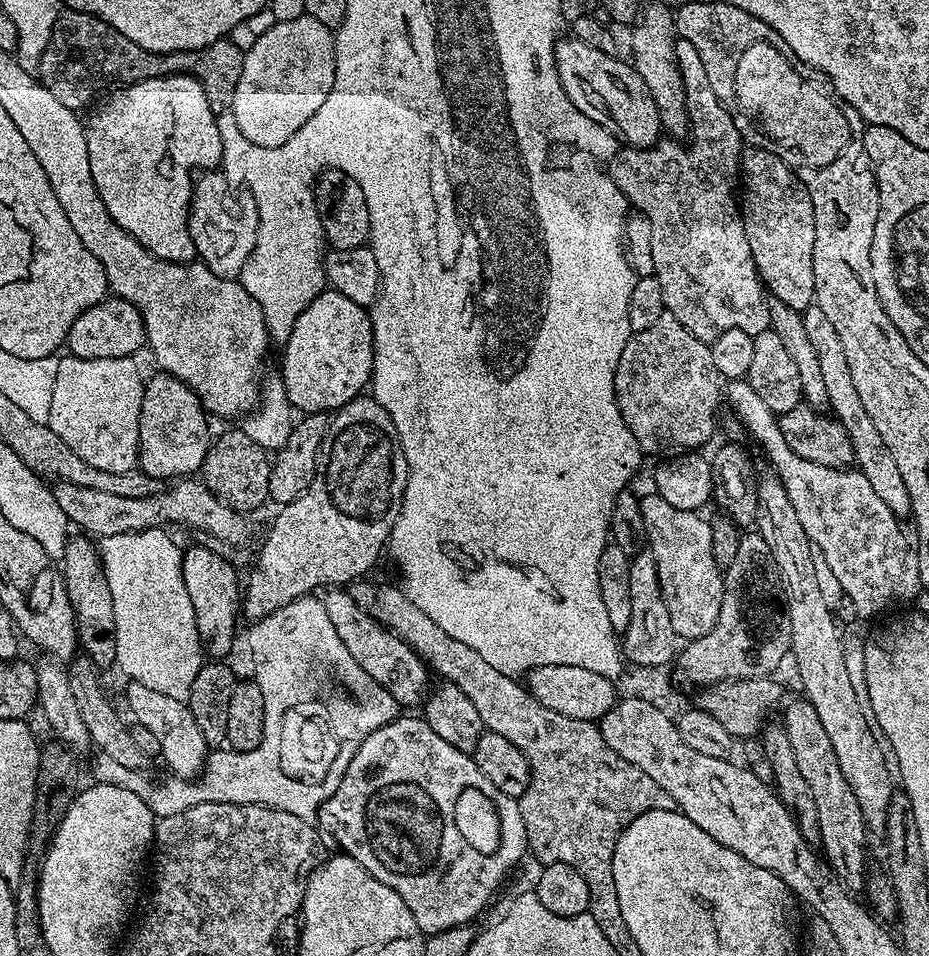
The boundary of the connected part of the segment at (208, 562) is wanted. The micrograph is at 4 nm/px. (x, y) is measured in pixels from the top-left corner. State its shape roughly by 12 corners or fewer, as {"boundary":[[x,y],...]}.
{"boundary":[[212,548],[183,553],[200,647],[224,658],[242,616],[242,580]]}

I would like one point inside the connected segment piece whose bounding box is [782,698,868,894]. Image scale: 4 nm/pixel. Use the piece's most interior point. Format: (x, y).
(841, 824)

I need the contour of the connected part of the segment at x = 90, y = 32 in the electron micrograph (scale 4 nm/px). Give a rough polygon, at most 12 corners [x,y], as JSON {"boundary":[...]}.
{"boundary":[[64,10],[38,79],[81,110],[99,92],[193,76],[234,106],[245,49],[221,38],[167,54],[93,12]]}

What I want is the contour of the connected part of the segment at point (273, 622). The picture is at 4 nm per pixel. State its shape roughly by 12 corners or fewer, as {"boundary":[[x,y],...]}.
{"boundary":[[323,599],[255,621],[254,750],[155,784],[92,780],[153,817],[261,804],[312,820],[401,705],[354,662]]}

